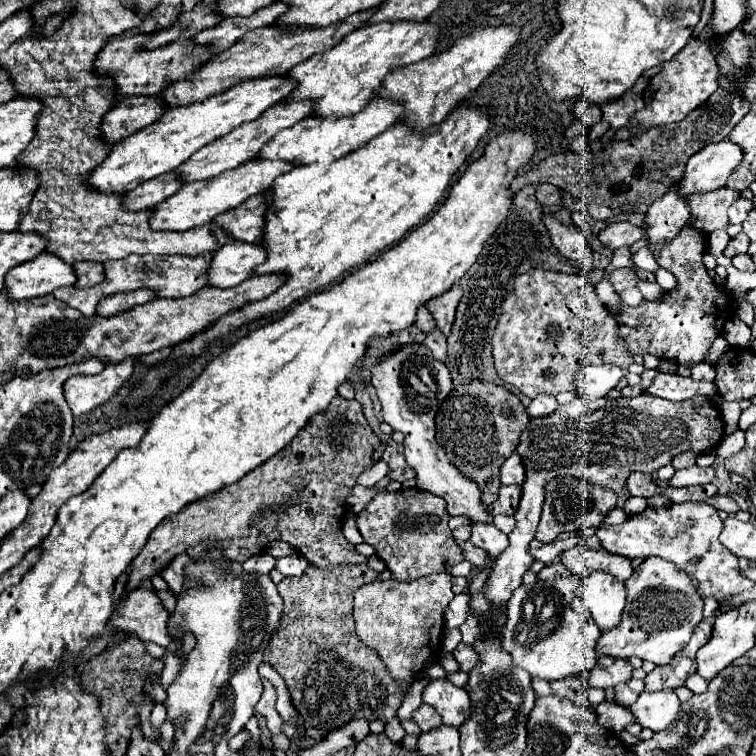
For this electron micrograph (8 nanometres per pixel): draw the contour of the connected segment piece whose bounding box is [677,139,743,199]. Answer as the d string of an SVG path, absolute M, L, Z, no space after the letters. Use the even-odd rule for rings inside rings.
M729 139L703 147L687 161L683 179L677 187L679 197L687 199L691 193L707 193L725 187L727 177L741 159L741 149Z

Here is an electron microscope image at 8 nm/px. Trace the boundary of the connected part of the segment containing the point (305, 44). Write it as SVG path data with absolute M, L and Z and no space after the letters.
M379 7L353 13L351 17L345 17L343 21L337 21L329 27L287 27L287 25L279 27L279 23L259 27L259 29L251 31L249 35L243 35L243 39L239 39L233 47L229 47L227 51L223 51L215 59L211 59L211 63L207 63L207 67L203 67L203 71L199 71L199 79L195 79L195 83L175 83L175 87L163 91L161 97L165 99L165 103L169 107L177 107L177 105L193 103L193 101L203 101L209 95L215 95L215 93L221 93L221 91L233 87L241 79L265 77L265 75L285 75L297 63L307 61L315 53L323 53L323 51L335 47L351 31L367 25L367 19L371 19L371 15L377 9Z

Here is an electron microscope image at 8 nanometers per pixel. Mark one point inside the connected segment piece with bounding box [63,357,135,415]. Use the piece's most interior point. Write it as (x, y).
(83, 393)

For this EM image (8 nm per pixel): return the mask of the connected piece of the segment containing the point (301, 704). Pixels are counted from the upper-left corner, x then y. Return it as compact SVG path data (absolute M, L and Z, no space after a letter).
M365 563L357 567L335 567L335 571L319 571L311 565L301 577L285 577L277 585L279 595L283 597L283 615L279 629L263 653L263 661L271 663L283 675L283 679L287 679L291 699L295 701L297 711L303 715L307 737L311 739L319 741L353 719L389 723L403 701L403 693L389 677L385 663L379 659L379 655L375 655L375 651L359 643L355 635L353 593L361 585L375 581L377 575L379 573L371 571Z

